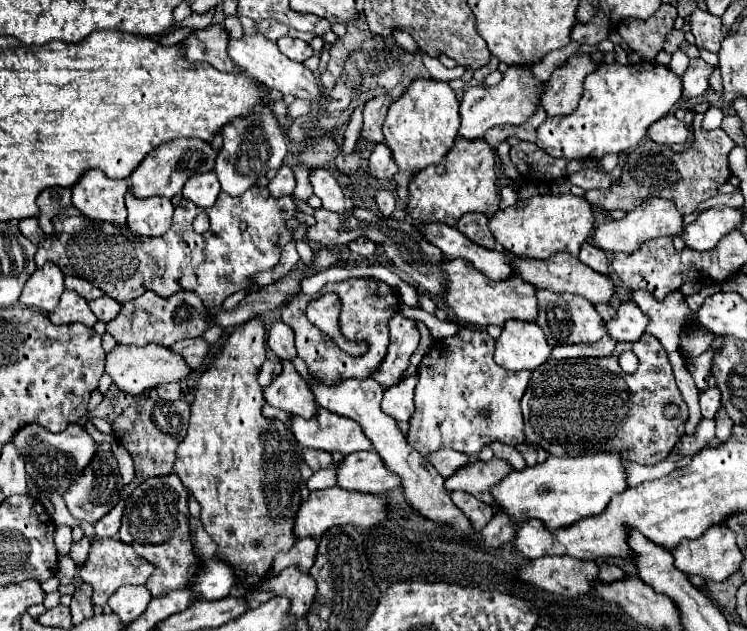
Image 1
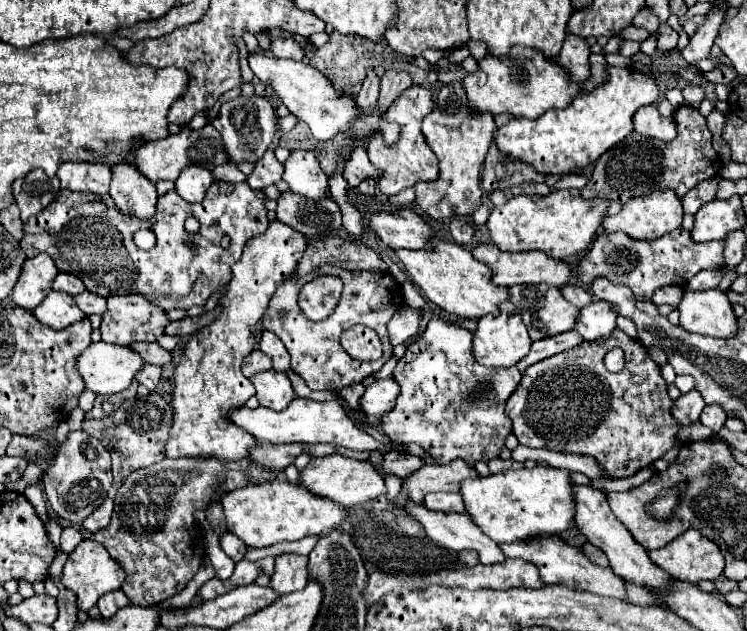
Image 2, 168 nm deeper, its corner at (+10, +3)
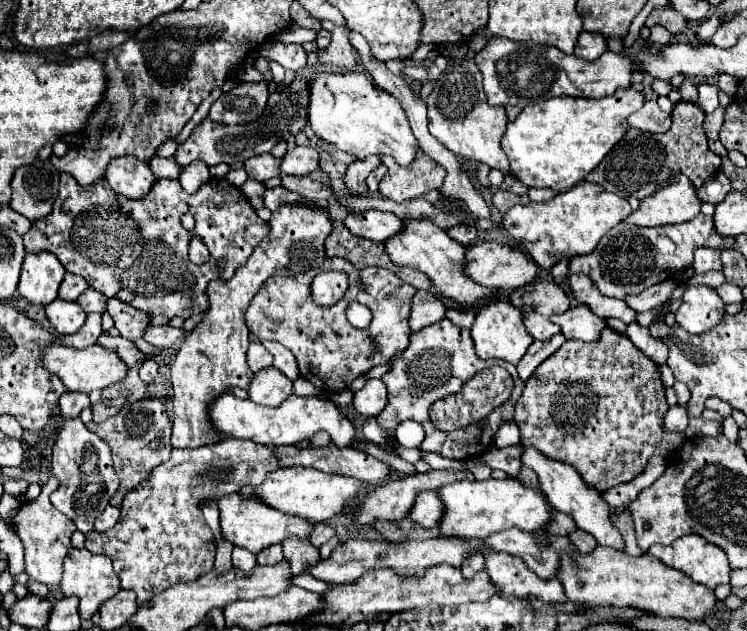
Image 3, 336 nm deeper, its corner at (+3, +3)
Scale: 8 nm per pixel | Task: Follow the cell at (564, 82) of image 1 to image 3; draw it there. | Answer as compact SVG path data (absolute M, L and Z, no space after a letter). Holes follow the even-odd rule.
M580 32L576 48L574 48L574 56L584 58L588 62L596 60L600 54L604 54L606 48L606 38L602 34L592 34L592 32Z

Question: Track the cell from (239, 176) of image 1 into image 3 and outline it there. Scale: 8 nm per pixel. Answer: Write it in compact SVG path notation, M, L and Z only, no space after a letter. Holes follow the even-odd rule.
M242 84L222 94L210 108L210 118L220 124L250 124L260 118L268 102L268 84Z

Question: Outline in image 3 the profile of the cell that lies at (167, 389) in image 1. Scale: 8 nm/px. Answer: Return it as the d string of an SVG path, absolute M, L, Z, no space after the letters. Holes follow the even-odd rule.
M144 360L142 368L140 368L140 378L144 384L150 384L154 378L158 376L158 364L154 360Z

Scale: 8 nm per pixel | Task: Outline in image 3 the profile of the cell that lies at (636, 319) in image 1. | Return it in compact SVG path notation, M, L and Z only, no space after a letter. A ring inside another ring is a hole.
M586 304L572 306L564 314L552 318L552 322L562 326L562 334L566 338L576 338L582 342L594 342L606 328L606 320L596 316Z

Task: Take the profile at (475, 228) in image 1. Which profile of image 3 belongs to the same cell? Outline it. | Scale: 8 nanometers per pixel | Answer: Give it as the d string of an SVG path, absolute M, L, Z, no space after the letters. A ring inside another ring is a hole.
M458 224L458 226L452 226L452 228L448 230L448 236L454 238L456 242L460 242L462 246L474 244L476 234L478 234L478 230L476 230L474 226L470 226L470 224Z

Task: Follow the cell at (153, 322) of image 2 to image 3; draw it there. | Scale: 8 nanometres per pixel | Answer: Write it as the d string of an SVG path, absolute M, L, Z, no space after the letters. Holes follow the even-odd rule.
M118 298L108 300L108 314L112 316L120 336L130 340L142 338L146 334L146 328L150 326L150 316L146 312L140 312Z

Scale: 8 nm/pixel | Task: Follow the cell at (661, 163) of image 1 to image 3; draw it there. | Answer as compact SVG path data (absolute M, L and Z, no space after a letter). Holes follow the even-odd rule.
M678 102L672 110L672 128L666 134L646 134L630 128L624 138L608 152L608 156L586 176L588 182L600 184L604 190L620 194L620 198L646 198L666 184L676 174L690 178L694 188L700 188L708 178L720 172L722 160L708 148L704 132L704 112L698 104Z

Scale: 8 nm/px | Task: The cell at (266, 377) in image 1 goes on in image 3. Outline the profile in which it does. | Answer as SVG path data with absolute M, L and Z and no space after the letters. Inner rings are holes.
M252 342L248 348L248 366L252 372L272 366L272 354L260 342Z

